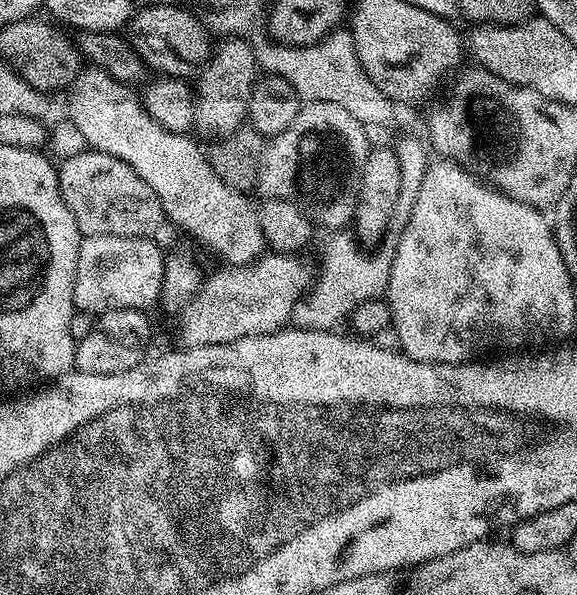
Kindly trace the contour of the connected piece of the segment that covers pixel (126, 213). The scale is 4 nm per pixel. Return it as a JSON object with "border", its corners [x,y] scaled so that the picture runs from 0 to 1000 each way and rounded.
{"border":[[[147,252],[149,255],[128,255],[109,276],[99,277],[101,304],[104,306],[104,326],[107,336],[125,353],[132,366],[132,380],[142,388],[144,398],[153,397],[250,397],[255,400],[269,395],[279,376],[284,376],[284,358],[277,333],[270,333],[270,319],[229,286],[208,266],[194,266],[194,259]]]}

